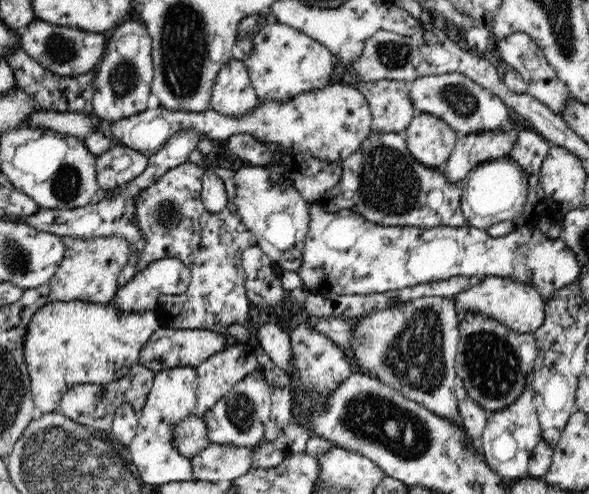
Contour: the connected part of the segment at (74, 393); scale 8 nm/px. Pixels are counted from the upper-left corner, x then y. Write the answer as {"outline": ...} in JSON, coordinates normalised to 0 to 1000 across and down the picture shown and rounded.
{"outline":[[[234,733],[204,769],[182,777],[141,775],[124,779],[104,804],[98,834],[136,860],[151,862],[160,870],[180,870],[188,862],[204,818],[217,816],[224,820],[231,834],[238,834],[248,816],[255,785],[260,781],[265,755],[263,747],[248,745]]]}

